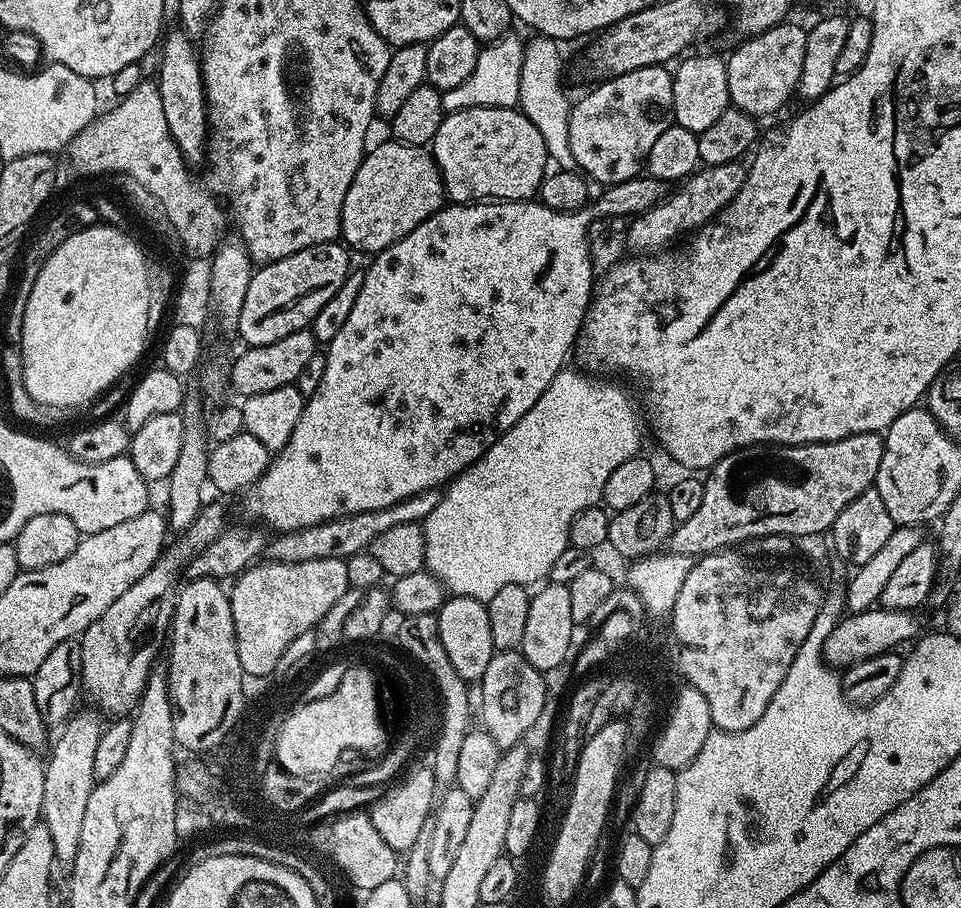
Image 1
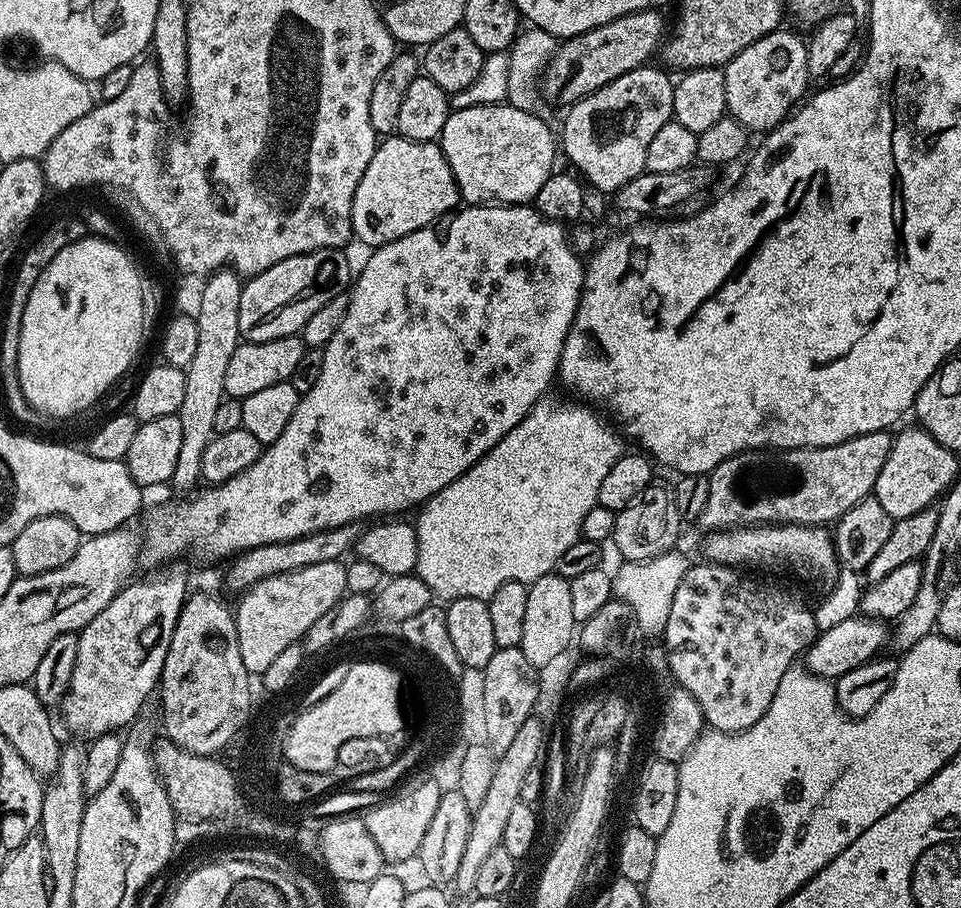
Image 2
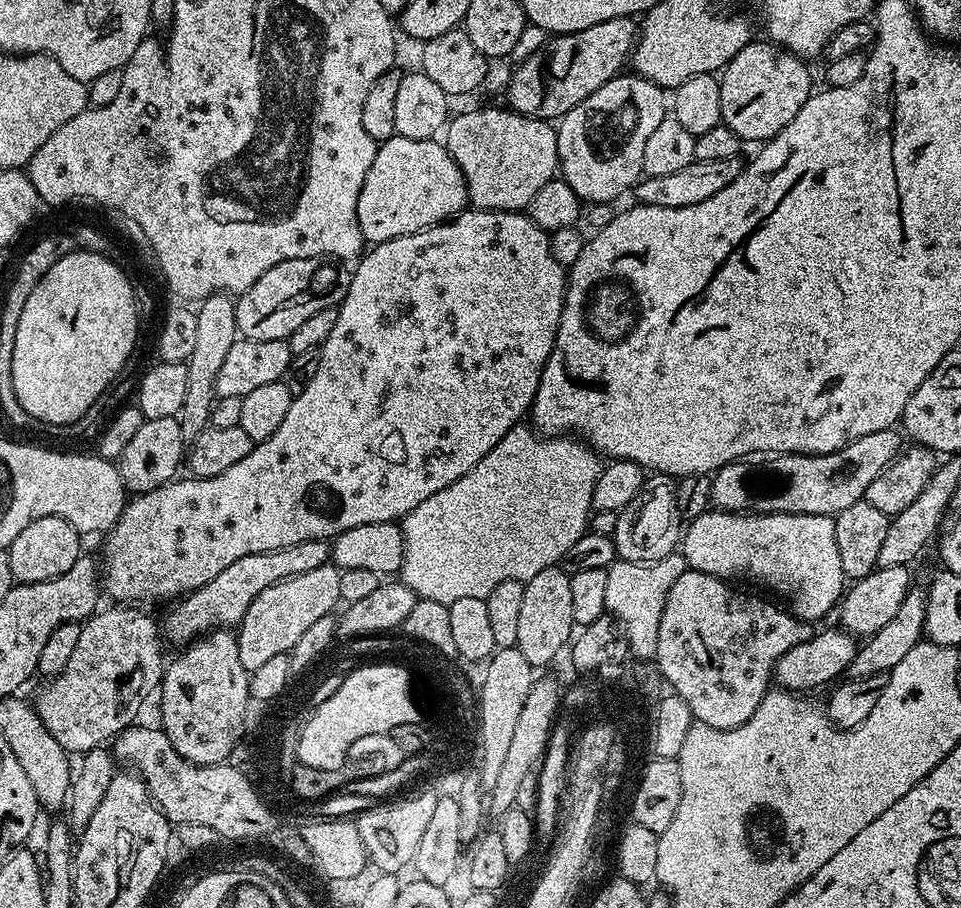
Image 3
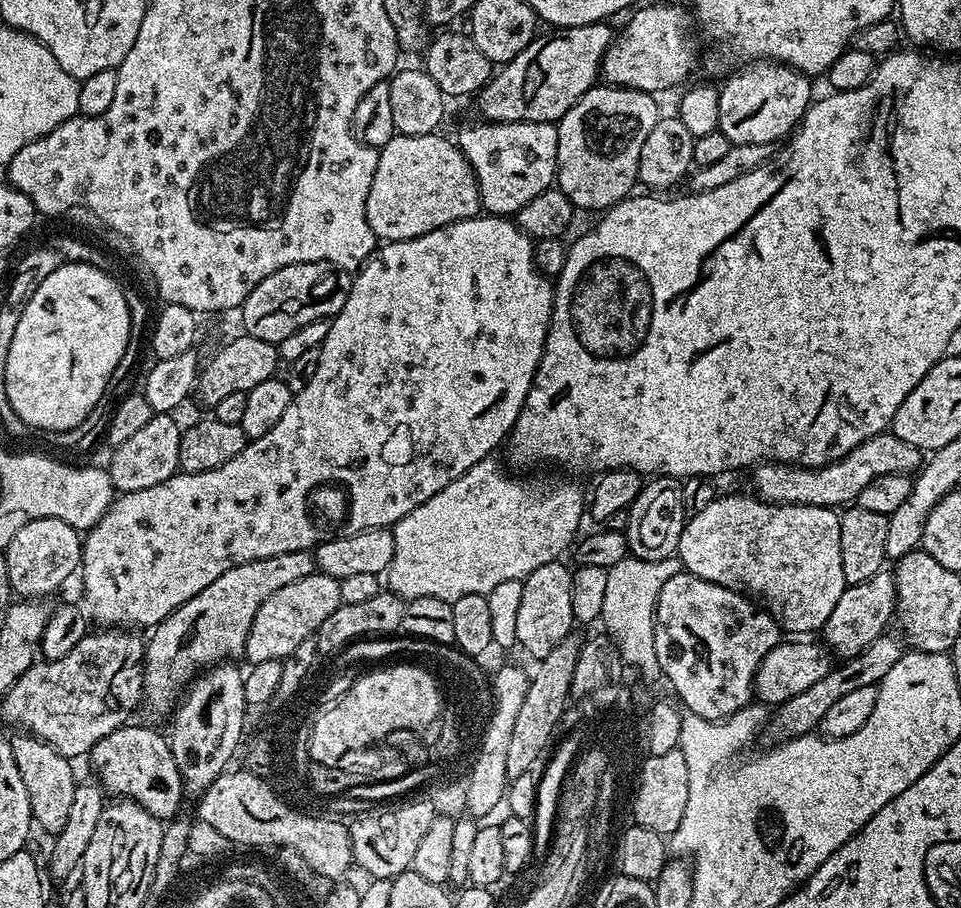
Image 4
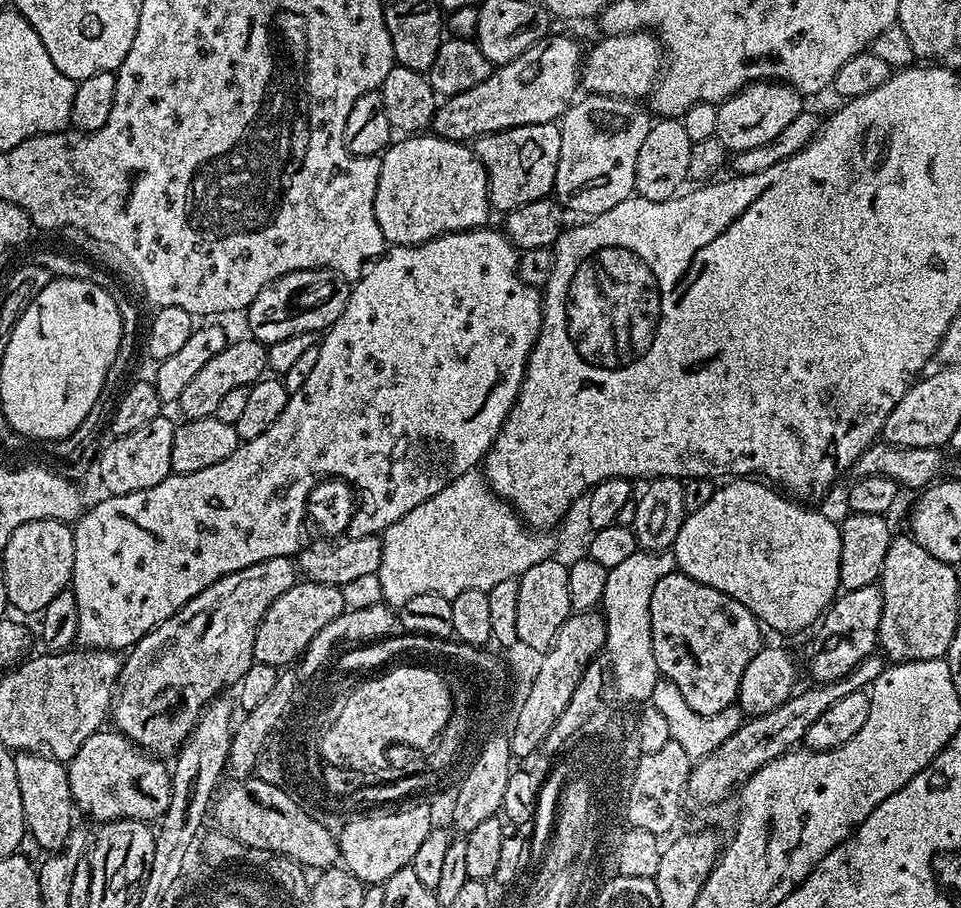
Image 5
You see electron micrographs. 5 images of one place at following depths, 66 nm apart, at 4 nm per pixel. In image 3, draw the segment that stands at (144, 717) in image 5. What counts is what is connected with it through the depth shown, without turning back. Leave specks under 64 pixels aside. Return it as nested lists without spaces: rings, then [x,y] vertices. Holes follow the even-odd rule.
[[[307,540],[294,546],[286,546],[282,550],[263,552],[262,554],[246,554],[246,558],[238,558],[231,566],[226,566],[218,578],[214,578],[206,586],[188,593],[179,601],[180,604],[168,616],[166,636],[176,646],[187,646],[197,638],[213,631],[224,630],[229,626],[239,625],[240,620],[250,610],[250,602],[262,594],[270,586],[282,582],[286,578],[294,578],[298,574],[306,574],[306,570],[314,570],[318,566],[329,563],[330,544],[327,540]]]

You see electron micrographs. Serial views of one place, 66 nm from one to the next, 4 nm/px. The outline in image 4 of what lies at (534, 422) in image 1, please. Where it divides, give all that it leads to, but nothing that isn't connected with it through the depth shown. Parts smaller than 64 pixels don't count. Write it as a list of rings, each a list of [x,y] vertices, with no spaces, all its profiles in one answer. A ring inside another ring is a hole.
[[[496,458],[479,460],[477,464],[470,466],[470,470],[466,470],[466,474],[454,478],[454,482],[450,482],[450,486],[438,490],[438,494],[434,494],[434,498],[422,502],[422,506],[418,506],[414,510],[410,510],[410,514],[406,514],[395,524],[392,528],[394,558],[390,562],[386,573],[386,584],[391,591],[403,598],[405,602],[414,598],[442,598],[451,602],[462,598],[466,594],[487,596],[490,590],[494,590],[494,586],[499,586],[500,583],[510,582],[511,580],[523,580],[525,576],[530,575],[534,570],[538,570],[538,566],[548,563],[550,558],[563,557],[564,520],[570,519],[572,516],[572,500],[580,500],[583,496],[585,499],[585,489],[583,492],[572,480],[548,480],[545,484],[531,484],[528,480],[519,480],[516,476],[508,476],[507,470],[509,471],[509,469],[504,468],[500,468]]]

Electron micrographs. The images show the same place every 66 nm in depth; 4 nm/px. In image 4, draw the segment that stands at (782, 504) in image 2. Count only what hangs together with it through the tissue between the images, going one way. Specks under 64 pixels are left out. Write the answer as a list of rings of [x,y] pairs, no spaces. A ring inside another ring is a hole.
[[[886,431],[873,440],[862,442],[842,459],[821,468],[798,468],[794,464],[761,462],[751,469],[751,491],[769,504],[813,504],[823,508],[836,508],[851,505],[856,496],[862,494],[866,486],[870,486],[874,477],[912,474],[921,464],[921,449],[910,446],[910,442],[902,442],[902,438]]]

